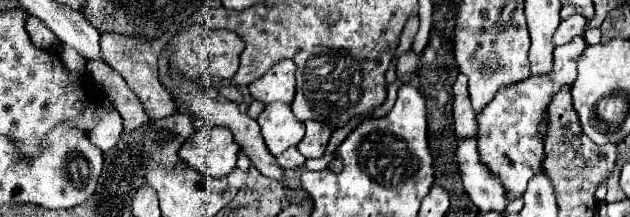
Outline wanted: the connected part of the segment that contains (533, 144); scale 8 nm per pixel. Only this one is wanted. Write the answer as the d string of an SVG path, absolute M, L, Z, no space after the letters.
M574 38L568 44L554 48L554 68L550 74L528 76L522 82L502 86L496 96L476 114L478 122L478 156L480 162L490 170L492 176L504 186L508 200L522 198L526 192L528 180L542 170L544 160L544 140L540 138L540 124L544 114L560 88L570 86L576 80L576 62L582 50L586 48L584 38Z

